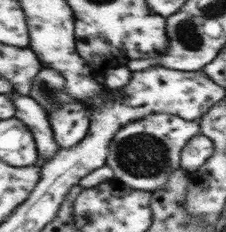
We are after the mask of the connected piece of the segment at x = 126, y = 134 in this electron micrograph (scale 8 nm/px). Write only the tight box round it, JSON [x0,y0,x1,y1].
[105,114,200,190]

